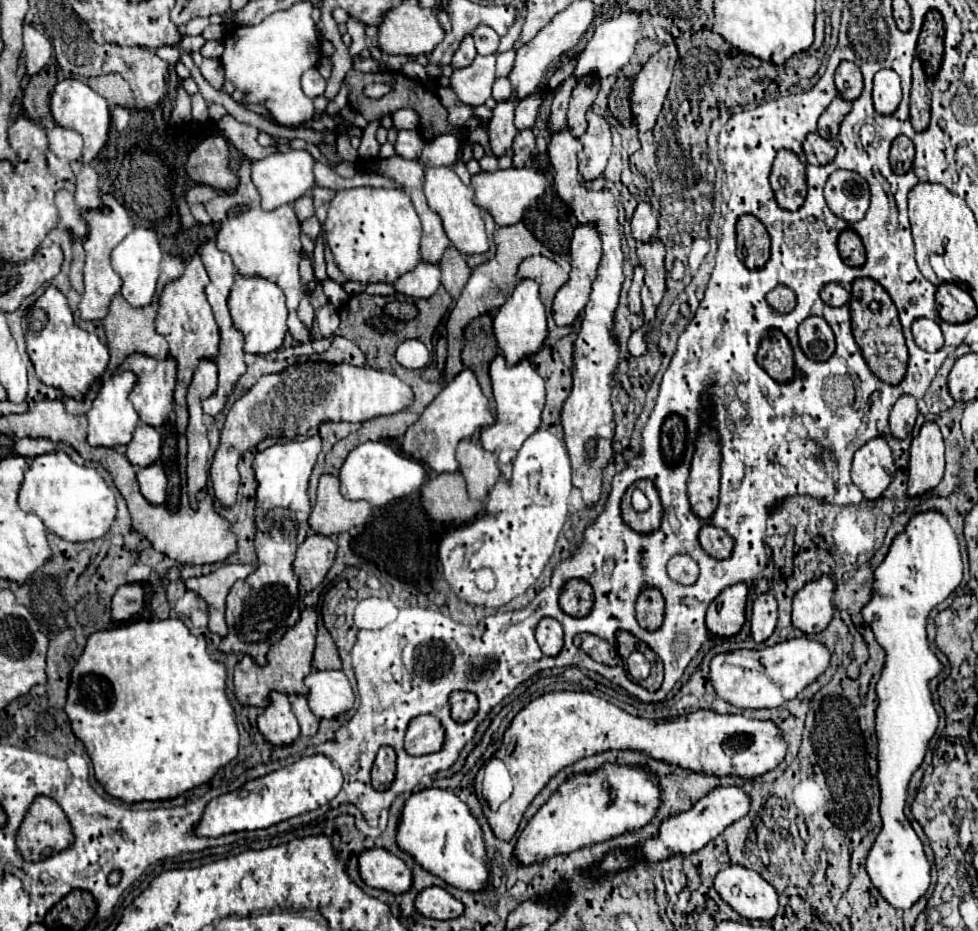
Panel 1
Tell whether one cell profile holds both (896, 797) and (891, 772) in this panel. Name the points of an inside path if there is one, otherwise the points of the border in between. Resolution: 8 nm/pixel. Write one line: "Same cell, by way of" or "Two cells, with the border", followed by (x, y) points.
Same cell, by way of (897, 785)

